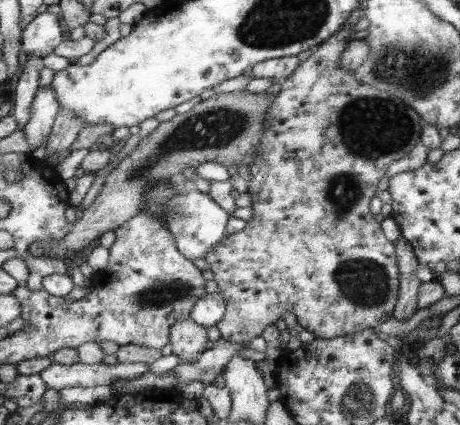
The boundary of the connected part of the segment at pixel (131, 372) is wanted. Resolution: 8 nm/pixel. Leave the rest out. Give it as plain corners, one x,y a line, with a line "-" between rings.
102,362
94,365
75,363
72,365
50,364
40,377
50,389
60,391
69,387
110,386
117,379
134,379
148,372
147,363
120,363
106,365

